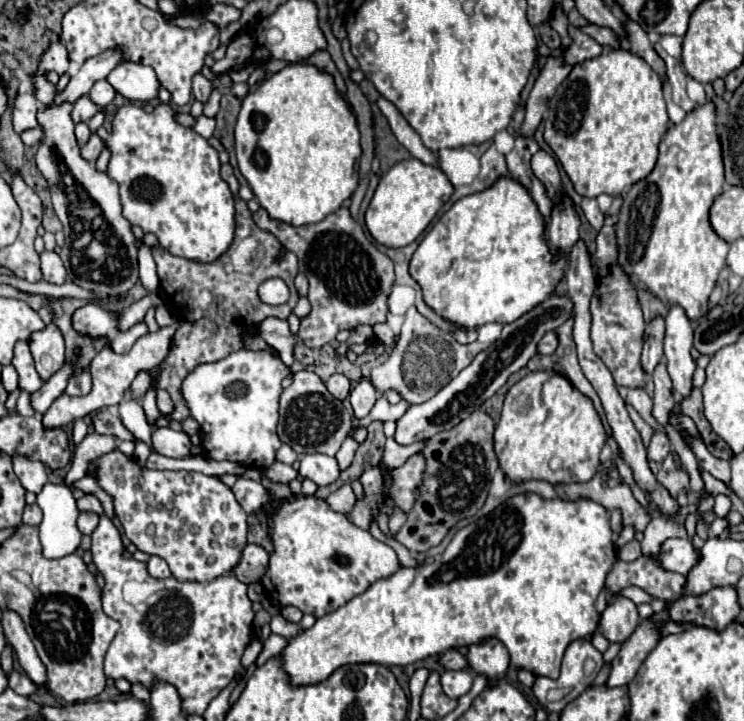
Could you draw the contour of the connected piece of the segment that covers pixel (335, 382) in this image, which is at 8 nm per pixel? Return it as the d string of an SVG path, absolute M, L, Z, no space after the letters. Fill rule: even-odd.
M332 375L328 381L326 381L326 387L328 391L336 397L336 399L346 399L350 395L350 381L344 377L344 375Z

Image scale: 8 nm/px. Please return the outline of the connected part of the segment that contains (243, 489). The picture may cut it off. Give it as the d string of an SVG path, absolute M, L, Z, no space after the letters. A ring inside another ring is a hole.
M240 477L234 485L232 485L232 493L236 495L236 501L242 505L242 509L246 513L258 511L264 503L270 501L268 491L262 487L262 483L252 481L252 479L244 479Z

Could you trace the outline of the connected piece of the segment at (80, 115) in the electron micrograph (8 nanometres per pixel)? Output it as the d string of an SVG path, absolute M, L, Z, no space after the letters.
M84 95L84 97L80 97L76 103L74 103L74 109L72 109L72 121L74 123L80 123L80 121L90 121L94 115L96 115L96 105L92 103L92 99L88 97L88 95Z

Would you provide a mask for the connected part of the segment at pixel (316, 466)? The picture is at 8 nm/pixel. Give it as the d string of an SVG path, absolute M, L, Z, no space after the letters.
M314 453L314 455L304 455L300 459L300 471L302 477L314 481L316 485L330 485L338 479L340 469L334 457L322 455L322 453Z

